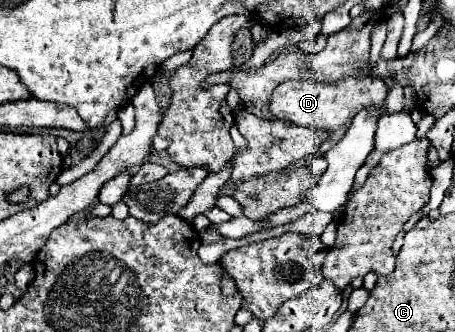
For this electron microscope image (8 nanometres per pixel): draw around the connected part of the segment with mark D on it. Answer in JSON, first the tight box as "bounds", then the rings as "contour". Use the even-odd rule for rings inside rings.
{"bounds":[270,77,386,135],"contour":[[[352,77],[344,79],[338,85],[326,85],[326,83],[314,83],[308,81],[286,81],[280,83],[270,101],[270,113],[280,119],[290,119],[294,125],[304,125],[318,129],[328,135],[336,135],[344,129],[348,129],[350,119],[360,113],[362,109],[370,107],[386,107],[386,83],[380,77]]]}

